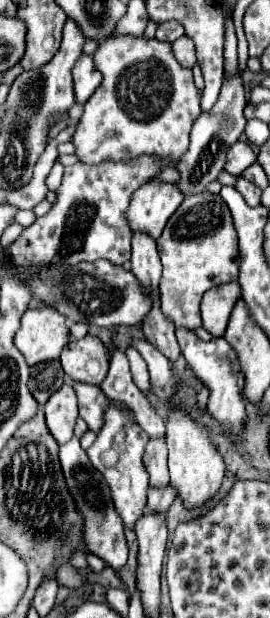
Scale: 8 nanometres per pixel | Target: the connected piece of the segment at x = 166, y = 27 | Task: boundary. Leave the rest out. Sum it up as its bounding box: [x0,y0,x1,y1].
[155,21,183,43]

